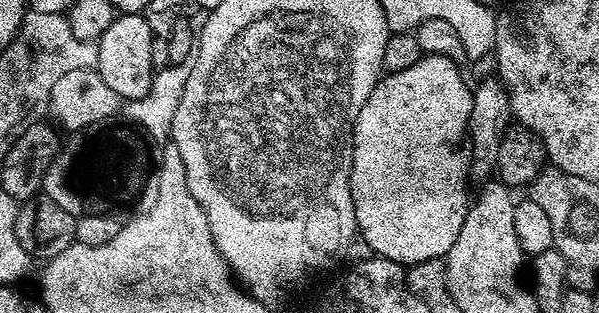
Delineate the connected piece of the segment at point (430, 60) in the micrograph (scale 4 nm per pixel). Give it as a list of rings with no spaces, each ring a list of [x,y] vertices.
[[[422,54],[411,69],[403,69],[394,75],[386,74],[375,85],[371,97],[363,101],[363,109],[359,109],[359,117],[353,126],[353,168],[351,169],[351,197],[353,198],[353,208],[357,218],[357,229],[359,235],[366,239],[368,245],[373,250],[374,256],[382,259],[390,259],[402,265],[412,265],[431,261],[432,259],[444,260],[448,255],[451,245],[455,245],[455,237],[459,237],[459,229],[463,229],[465,214],[469,211],[471,202],[471,176],[469,174],[469,161],[471,151],[464,142],[457,143],[460,139],[466,138],[469,130],[469,114],[471,113],[471,101],[473,92],[470,84],[465,84],[465,79],[461,76],[461,67],[456,62],[447,57]]]

